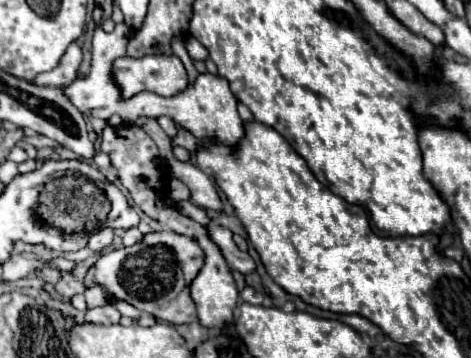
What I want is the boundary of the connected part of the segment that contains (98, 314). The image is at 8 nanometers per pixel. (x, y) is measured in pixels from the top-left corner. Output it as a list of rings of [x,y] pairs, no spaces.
[[[104,304],[104,306],[98,306],[98,308],[90,308],[86,310],[86,316],[84,316],[84,322],[90,322],[90,324],[98,324],[98,326],[108,326],[108,324],[116,324],[120,320],[120,312],[114,308],[114,304]]]

